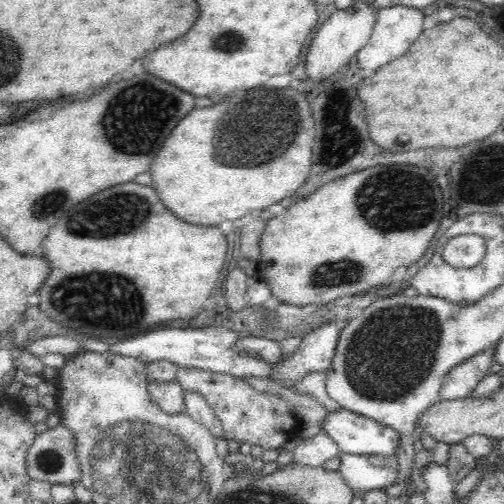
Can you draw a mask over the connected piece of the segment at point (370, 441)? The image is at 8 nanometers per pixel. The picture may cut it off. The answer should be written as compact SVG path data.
M346 409L328 410L326 416L321 421L320 434L326 434L337 445L337 448L344 453L350 454L378 454L396 456L400 436L396 430L384 426L374 420L370 420L360 414L350 412Z

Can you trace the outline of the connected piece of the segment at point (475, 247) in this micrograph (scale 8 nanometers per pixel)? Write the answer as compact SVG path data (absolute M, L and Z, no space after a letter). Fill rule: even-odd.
M462 234L447 240L443 259L446 264L458 268L476 266L487 251L484 239L476 234Z

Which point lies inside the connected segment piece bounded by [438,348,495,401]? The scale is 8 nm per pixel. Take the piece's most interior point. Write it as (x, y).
(460, 381)

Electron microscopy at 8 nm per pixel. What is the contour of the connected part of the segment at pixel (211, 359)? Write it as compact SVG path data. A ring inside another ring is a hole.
M206 326L206 328L166 328L166 330L154 330L124 340L124 342L108 342L108 352L125 358L140 358L148 364L158 360L166 360L176 364L178 367L198 368L199 370L210 370L212 373L226 374L234 377L267 378L273 370L273 364L269 364L262 358L251 358L250 356L239 356L234 350L234 342L239 340L238 334L227 330L225 326Z

